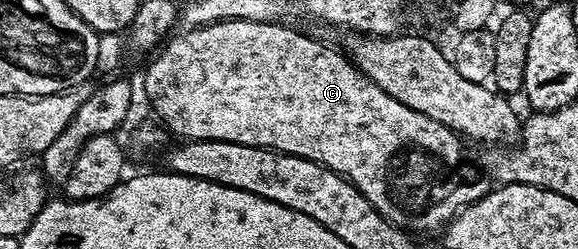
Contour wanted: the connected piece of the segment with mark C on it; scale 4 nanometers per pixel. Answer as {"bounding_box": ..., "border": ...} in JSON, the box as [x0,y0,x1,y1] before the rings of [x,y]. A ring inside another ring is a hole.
{"bounding_box":[146,21,488,233],"border":[[[222,21],[207,27],[192,27],[183,30],[181,32],[183,35],[175,34],[154,55],[159,54],[151,61],[150,68],[146,71],[146,95],[150,98],[150,107],[163,119],[161,122],[168,128],[169,134],[171,136],[182,135],[178,137],[186,141],[215,139],[253,147],[267,147],[270,151],[283,151],[289,155],[316,161],[332,169],[337,175],[344,176],[352,185],[356,185],[356,189],[388,222],[395,223],[403,231],[411,233],[417,233],[417,231],[441,232],[446,224],[458,212],[463,211],[469,203],[474,203],[477,199],[483,199],[486,196],[488,183],[485,178],[484,180],[450,179],[450,174],[462,163],[463,140],[458,132],[440,125],[440,121],[432,121],[432,117],[424,117],[424,113],[416,113],[416,109],[408,109],[408,105],[400,105],[396,97],[388,97],[388,93],[384,93],[380,85],[376,85],[362,71],[359,71],[339,48],[338,52],[336,48],[329,47],[328,44],[321,43],[320,40],[313,39],[312,36],[305,35],[302,31],[293,31],[292,28],[286,26],[285,22]]]}

